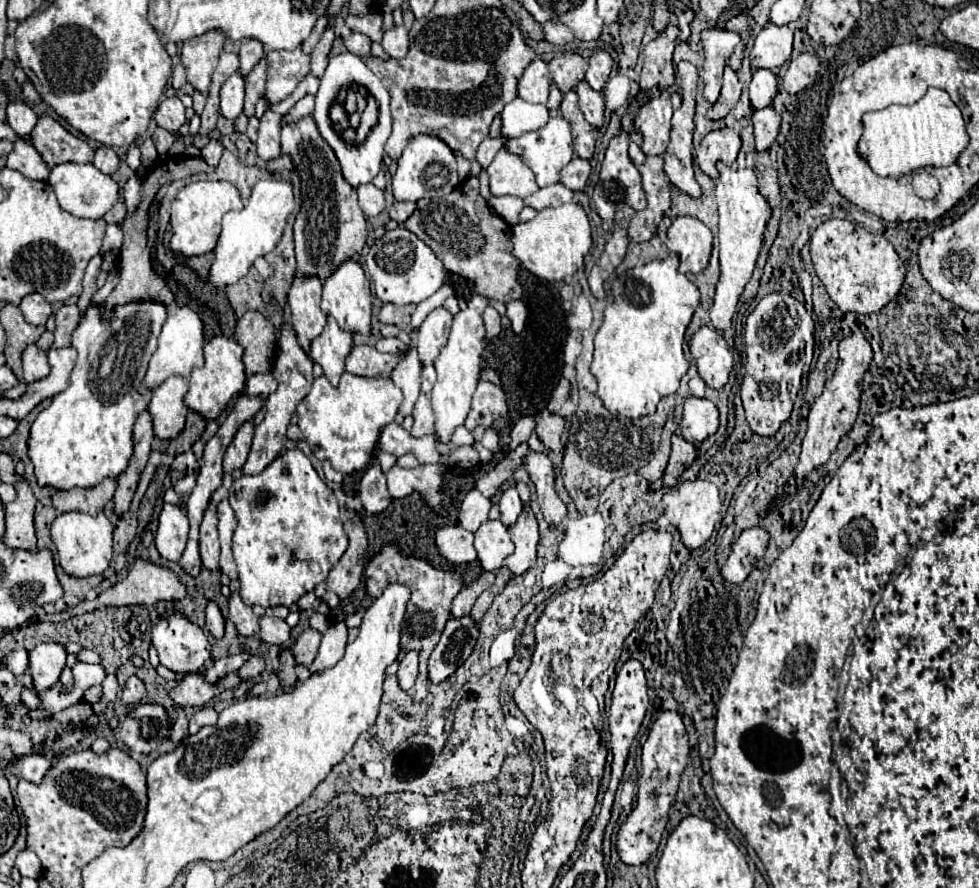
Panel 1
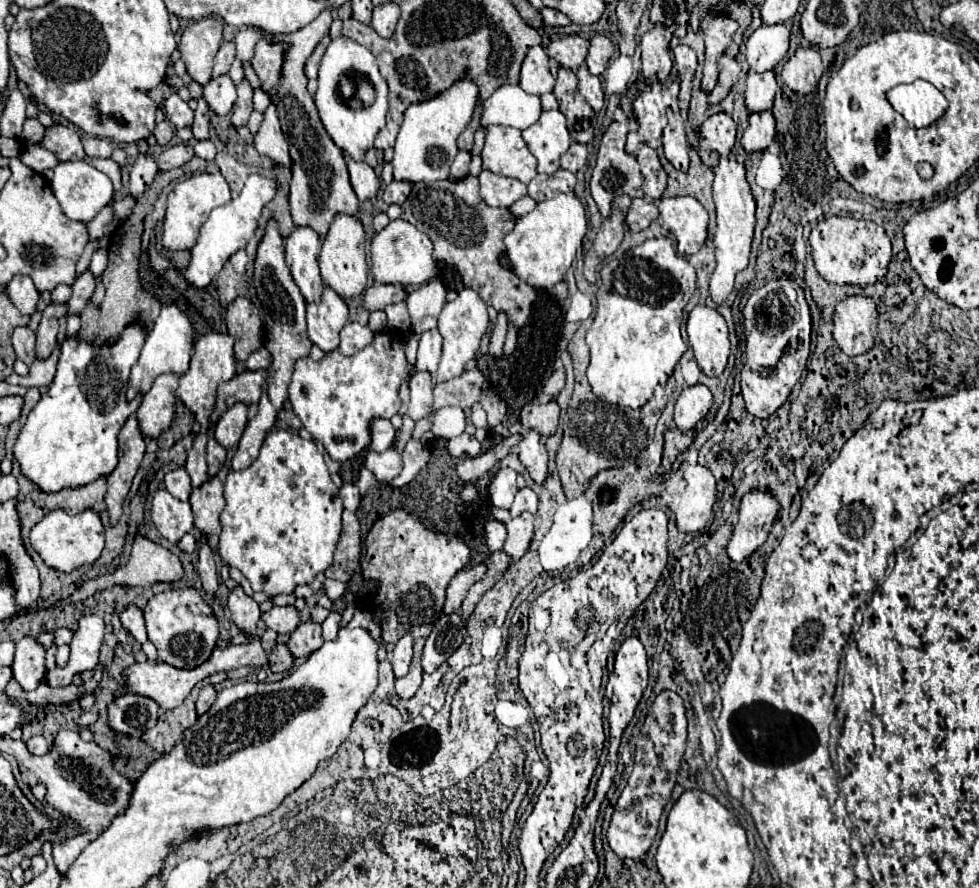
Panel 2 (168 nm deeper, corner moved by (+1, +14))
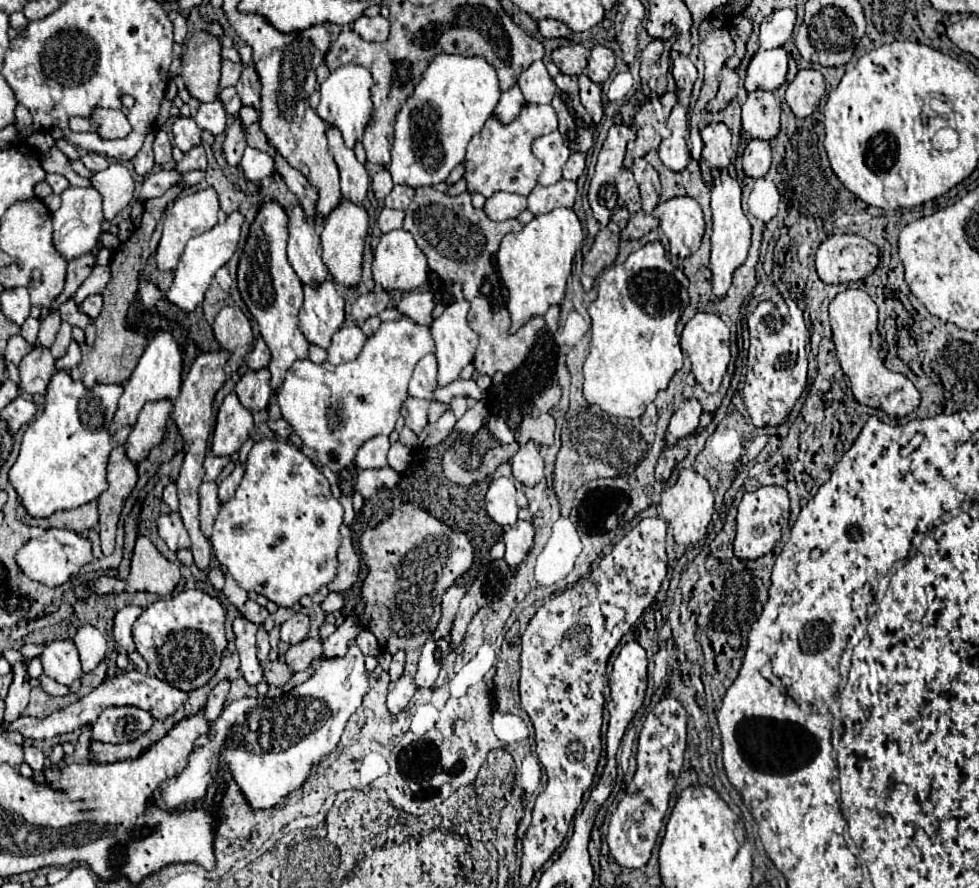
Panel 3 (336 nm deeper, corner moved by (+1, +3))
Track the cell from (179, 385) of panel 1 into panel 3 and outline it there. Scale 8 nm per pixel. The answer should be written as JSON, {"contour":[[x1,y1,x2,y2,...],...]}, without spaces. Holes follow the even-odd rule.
{"contour":[[160,399,160,401,152,401,152,403,144,405,144,409,140,411,138,421,124,445,128,457,134,463,144,461,148,457,148,453,162,443,170,411,172,411,170,399]]}

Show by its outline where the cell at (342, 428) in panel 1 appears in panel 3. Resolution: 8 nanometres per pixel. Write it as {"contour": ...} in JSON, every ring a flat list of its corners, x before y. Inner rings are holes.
{"contour":[[408,317,384,321,354,361,342,365,328,361,314,365,310,359,296,361,276,395,282,417,292,425,304,445,318,453,320,463,338,473,352,465,364,441,394,431,402,401,408,395,414,365,422,355,432,351,434,341,428,327]]}

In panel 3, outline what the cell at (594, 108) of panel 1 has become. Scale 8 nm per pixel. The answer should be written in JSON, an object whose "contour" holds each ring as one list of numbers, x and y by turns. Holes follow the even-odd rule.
{"contour":[[580,75,578,81,580,81,580,99,582,99,582,105,592,115,594,123,600,123,600,119,604,116,602,87,598,83,592,83,586,75]]}

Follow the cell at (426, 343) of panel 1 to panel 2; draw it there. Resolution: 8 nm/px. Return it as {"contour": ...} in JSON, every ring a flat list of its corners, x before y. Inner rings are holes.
{"contour":[[428,330,420,334,420,344,418,344,418,356,416,356,416,364,414,370,426,370,432,374,434,380,434,372,438,368,438,360,440,360,440,350,442,350,442,336,438,330]]}

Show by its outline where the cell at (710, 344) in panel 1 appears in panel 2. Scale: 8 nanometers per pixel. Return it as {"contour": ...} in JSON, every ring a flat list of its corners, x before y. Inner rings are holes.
{"contour":[[700,304,696,306,690,314,688,314,688,344,694,350,694,358,700,366,700,370,706,376,720,376,726,368,728,362,728,354,730,354,730,340,728,340,728,326,726,320,722,318,722,314,718,314,714,308]]}

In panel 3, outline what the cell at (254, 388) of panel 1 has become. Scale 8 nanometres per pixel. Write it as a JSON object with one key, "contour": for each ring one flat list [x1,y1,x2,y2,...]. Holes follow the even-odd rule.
{"contour":[[256,339,254,343,254,349,250,351,250,355,246,357,246,365,252,369,252,371,258,371,258,369,264,369,268,367,270,363,270,351,266,347,266,343,262,339]]}

